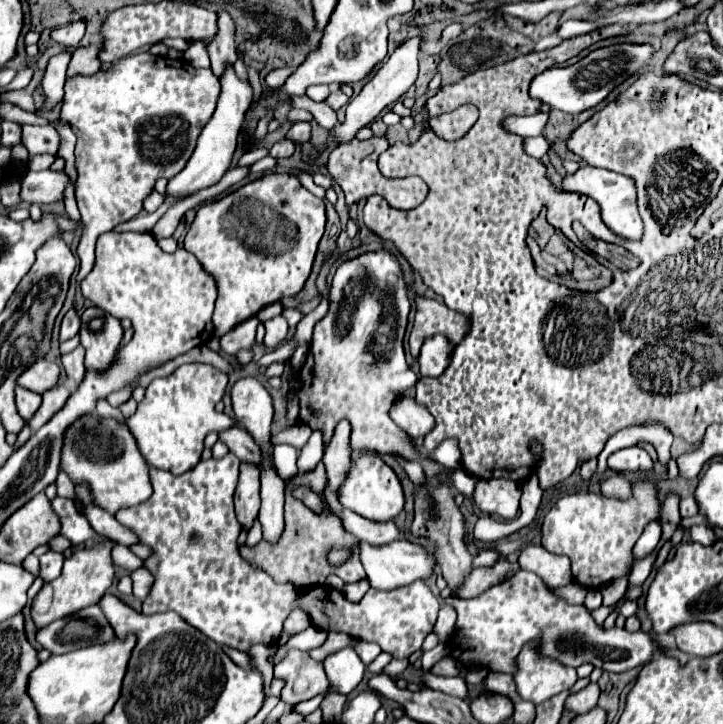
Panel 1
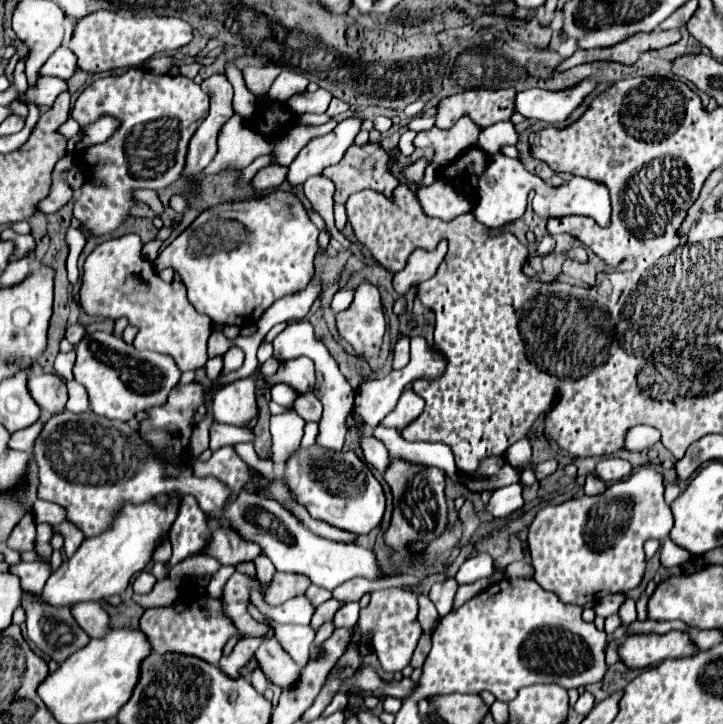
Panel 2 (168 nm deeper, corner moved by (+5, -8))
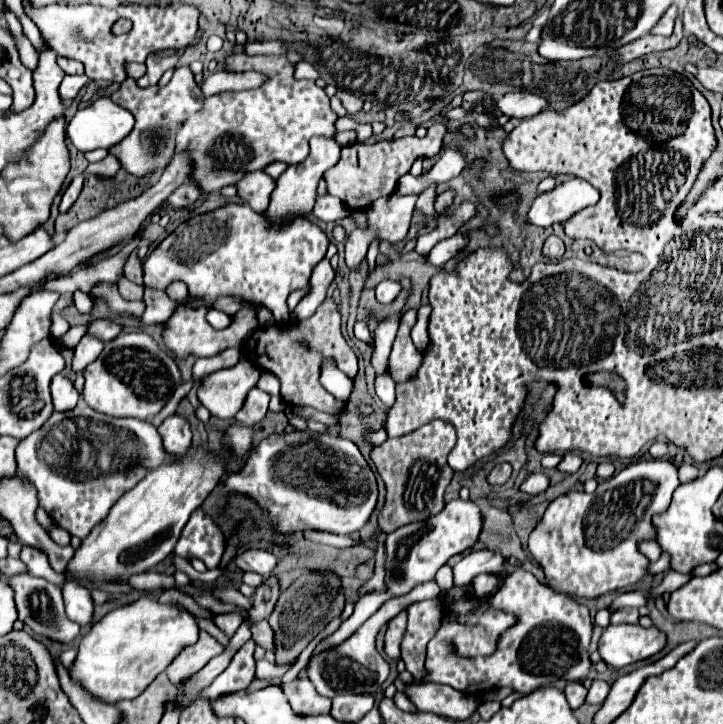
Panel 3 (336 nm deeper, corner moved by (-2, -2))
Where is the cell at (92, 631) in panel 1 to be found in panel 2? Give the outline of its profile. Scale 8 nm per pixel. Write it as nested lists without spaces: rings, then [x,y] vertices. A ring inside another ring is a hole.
[[[24,596],[22,606],[26,610],[26,628],[28,638],[54,662],[62,664],[68,656],[72,656],[76,650],[84,648],[90,642],[90,636],[78,626],[78,622],[72,618],[68,608],[54,608],[40,600],[32,600],[30,596]]]

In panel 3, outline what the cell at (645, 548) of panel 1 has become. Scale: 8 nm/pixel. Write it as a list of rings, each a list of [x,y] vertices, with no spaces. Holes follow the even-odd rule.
[[[643,540],[643,544],[639,544],[639,552],[643,552],[647,556],[647,560],[651,560],[651,562],[657,562],[661,556],[659,544],[653,540]]]

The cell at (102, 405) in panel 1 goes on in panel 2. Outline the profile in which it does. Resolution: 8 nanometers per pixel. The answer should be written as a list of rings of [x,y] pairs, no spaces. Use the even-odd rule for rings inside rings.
[[[70,380],[68,382],[68,402],[66,402],[66,408],[70,412],[76,412],[76,414],[90,410],[86,388],[82,384],[78,384],[76,380]]]

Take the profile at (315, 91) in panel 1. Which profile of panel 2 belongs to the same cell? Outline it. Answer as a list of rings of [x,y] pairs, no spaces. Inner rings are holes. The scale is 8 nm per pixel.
[[[318,88],[314,94],[310,92],[302,92],[302,94],[294,94],[288,100],[288,108],[292,110],[292,114],[306,114],[306,112],[326,112],[328,104],[332,100],[332,94],[324,88]]]

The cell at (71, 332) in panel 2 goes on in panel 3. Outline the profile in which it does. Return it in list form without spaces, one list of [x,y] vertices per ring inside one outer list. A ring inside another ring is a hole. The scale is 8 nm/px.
[[[93,320],[89,322],[89,334],[99,336],[101,340],[113,340],[115,334],[119,334],[123,330],[123,324],[119,322],[111,322],[111,320]]]

